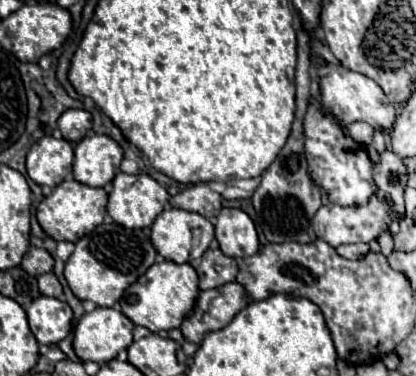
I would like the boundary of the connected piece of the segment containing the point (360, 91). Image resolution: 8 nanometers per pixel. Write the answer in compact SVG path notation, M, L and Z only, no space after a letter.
M326 64L318 70L318 78L320 78L320 88L322 88L322 104L324 104L324 112L332 112L344 126L364 120L368 124L372 124L376 130L384 132L388 130L388 134L392 132L392 124L396 120L396 110L394 104L388 102L386 94L382 92L382 88L366 78L364 74L346 70L344 66L334 66L334 64Z

